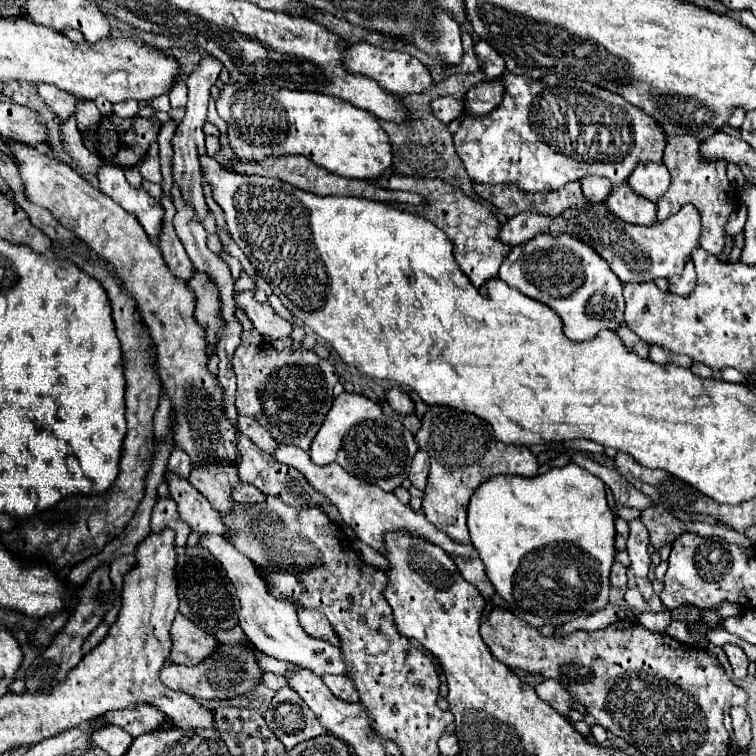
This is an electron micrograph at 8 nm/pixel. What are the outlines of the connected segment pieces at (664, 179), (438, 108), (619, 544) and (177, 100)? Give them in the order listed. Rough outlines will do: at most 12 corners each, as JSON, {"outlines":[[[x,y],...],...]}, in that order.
{"outlines":[[[640,162],[626,184],[656,202],[670,186],[664,164]],[[446,96],[432,100],[436,120],[450,124],[462,116],[462,100]],[[616,518],[616,550],[626,550],[628,522]],[[186,80],[172,84],[172,108],[186,104]]]}

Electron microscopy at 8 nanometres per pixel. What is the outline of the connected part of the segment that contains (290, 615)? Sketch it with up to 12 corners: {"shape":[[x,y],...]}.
{"shape":[[220,536],[198,546],[222,564],[256,648],[318,676],[346,674],[340,650],[308,636],[254,564]]}

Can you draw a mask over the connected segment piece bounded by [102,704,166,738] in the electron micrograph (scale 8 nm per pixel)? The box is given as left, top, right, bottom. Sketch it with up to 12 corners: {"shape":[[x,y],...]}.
{"shape":[[152,706],[106,712],[102,720],[132,738],[156,730],[166,716]]}

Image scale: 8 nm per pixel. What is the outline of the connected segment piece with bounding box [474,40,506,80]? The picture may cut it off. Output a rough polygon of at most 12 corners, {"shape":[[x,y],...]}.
{"shape":[[484,40],[474,44],[482,72],[496,80],[506,72],[504,58]]}

